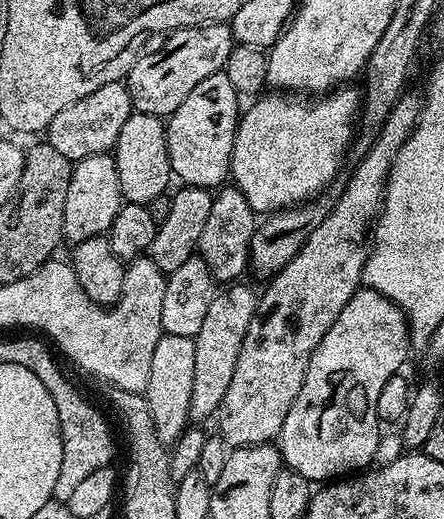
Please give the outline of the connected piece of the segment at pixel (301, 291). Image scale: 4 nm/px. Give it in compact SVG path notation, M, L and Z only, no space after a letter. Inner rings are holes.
M413 91L403 93L401 99L388 111L388 119L384 119L384 127L375 135L370 149L361 154L358 166L346 185L346 190L338 197L335 205L329 206L326 217L308 235L304 247L293 259L273 277L269 278L266 294L258 299L258 309L254 312L252 323L248 323L248 335L244 335L240 347L240 359L236 359L236 372L232 374L232 383L228 383L228 391L224 391L224 399L216 414L217 432L230 447L243 445L264 445L273 442L281 434L284 419L288 419L288 411L300 395L300 387L304 383L304 375L308 371L308 363L312 351L320 347L320 339L328 335L328 327L336 323L340 311L344 311L348 299L357 293L362 285L362 272L366 266L368 242L372 237L372 226L382 212L382 200L386 197L386 176L390 174L396 155L400 155L400 147L412 135L418 126L422 114L423 98Z

